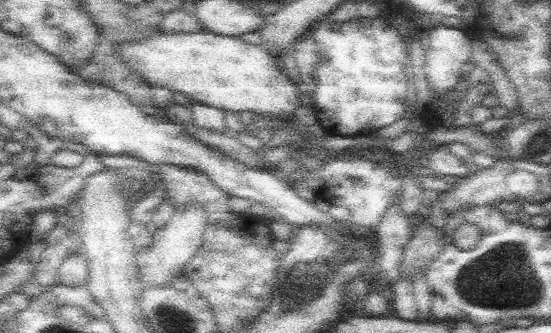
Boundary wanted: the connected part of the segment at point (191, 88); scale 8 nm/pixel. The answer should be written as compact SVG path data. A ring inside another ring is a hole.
M160 30L152 37L146 37L144 39L134 39L134 41L124 41L120 45L120 50L122 50L122 60L134 70L138 72L144 80L148 81L150 87L162 87L168 89L169 91L181 92L187 94L192 101L198 100L207 106L214 106L215 108L220 108L222 110L230 110L234 112L250 111L256 114L256 117L260 118L272 118L272 121L276 122L274 118L287 118L295 112L295 110L300 107L299 104L299 88L298 83L292 82L290 76L284 72L284 68L281 67L280 61L276 60L277 55L273 52L267 50L266 46L254 45L246 42L241 37L226 36L220 34L214 34L212 32L198 32L198 33L172 33L164 34Z

